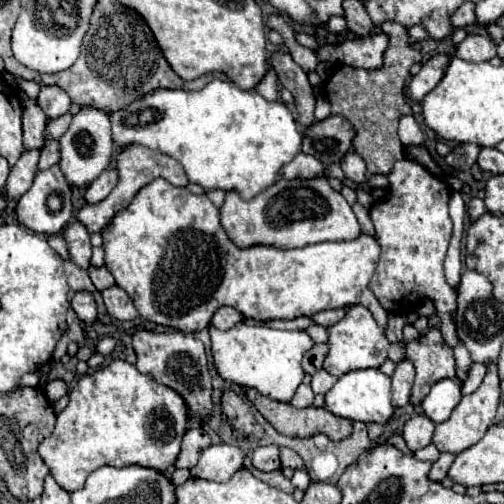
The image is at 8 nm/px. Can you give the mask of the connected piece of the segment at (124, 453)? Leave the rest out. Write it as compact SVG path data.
M113 360L111 364L81 376L81 380L69 394L67 408L61 414L57 414L53 434L39 444L39 456L49 466L51 476L57 480L57 484L67 492L75 492L83 488L87 476L103 464L111 466L139 464L165 472L169 466L173 466L179 454L185 430L187 430L187 408L177 392L155 382L153 376L141 374L133 364L125 360Z

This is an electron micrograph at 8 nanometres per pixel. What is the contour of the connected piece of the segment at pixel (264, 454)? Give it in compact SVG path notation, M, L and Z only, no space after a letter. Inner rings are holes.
M263 446L263 448L255 448L251 452L251 462L257 470L263 472L273 472L273 470L281 470L279 464L279 448L277 446Z

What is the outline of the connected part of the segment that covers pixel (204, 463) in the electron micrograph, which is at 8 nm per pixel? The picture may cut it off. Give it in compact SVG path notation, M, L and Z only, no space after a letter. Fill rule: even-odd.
M211 444L201 452L199 464L191 468L193 478L213 480L213 482L227 482L235 472L243 468L247 452L233 444Z

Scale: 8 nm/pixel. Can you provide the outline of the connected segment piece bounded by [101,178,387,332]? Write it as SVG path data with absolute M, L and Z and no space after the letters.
M163 178L143 186L131 204L117 212L103 228L103 250L105 266L113 274L119 288L123 288L139 314L159 326L169 326L181 332L205 330L211 316L221 306L233 306L245 318L253 320L293 320L299 316L313 316L323 310L363 304L371 308L373 318L385 328L387 312L369 290L369 280L379 262L379 242L371 236L361 234L355 240L345 242L319 242L305 248L275 248L275 246L249 246L239 248L225 234L219 222L219 208L205 194L191 194L187 188L177 188Z

